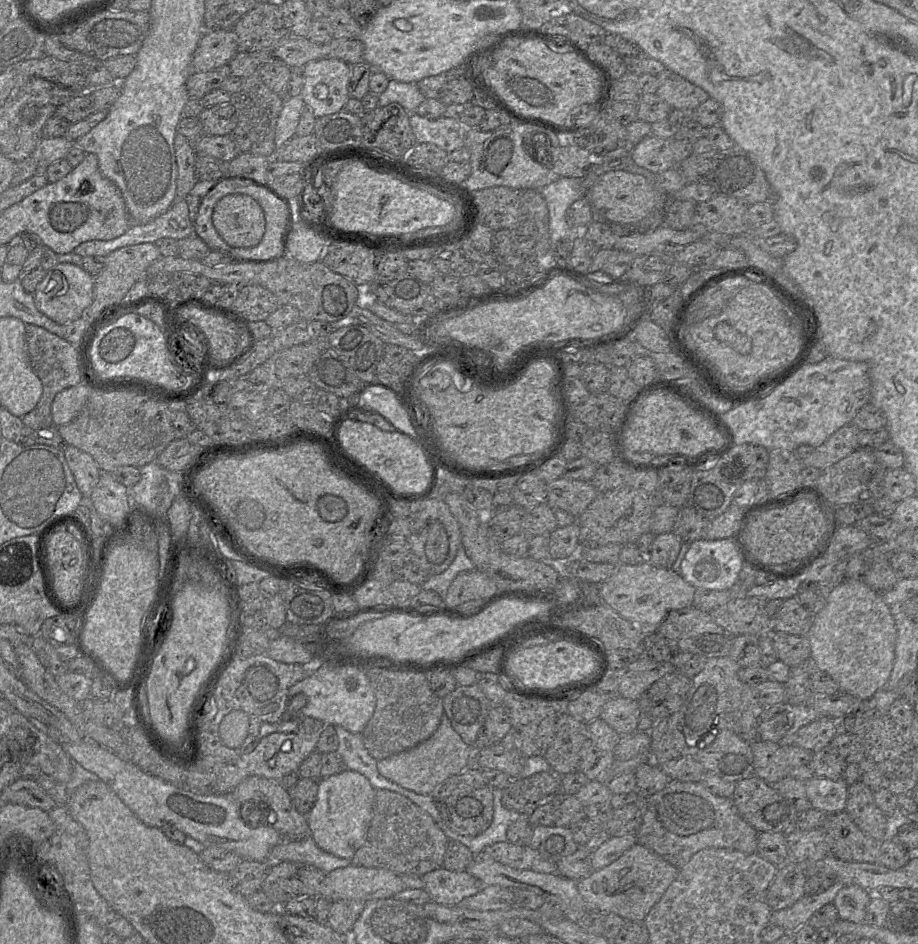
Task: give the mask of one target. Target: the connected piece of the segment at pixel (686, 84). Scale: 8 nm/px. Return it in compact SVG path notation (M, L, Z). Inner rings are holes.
M664 69L663 72L654 76L658 79L656 94L672 109L695 110L710 98L710 95L703 88L671 70Z

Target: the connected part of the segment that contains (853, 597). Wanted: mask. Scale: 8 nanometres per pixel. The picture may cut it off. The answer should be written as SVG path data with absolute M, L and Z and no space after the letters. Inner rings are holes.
M844 579L837 583L832 587L825 607L814 615L806 637L810 644L812 667L828 673L840 691L860 700L870 700L877 691L886 687L894 666L897 629L882 593L856 579Z

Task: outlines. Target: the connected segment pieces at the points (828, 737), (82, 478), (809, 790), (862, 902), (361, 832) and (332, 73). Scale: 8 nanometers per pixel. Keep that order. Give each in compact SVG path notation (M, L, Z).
M821 716L797 731L794 744L810 752L816 752L830 744L839 731L840 726L836 720Z
M64 445L63 453L77 487L87 501L97 485L102 471L88 453L74 446Z
M813 777L805 781L807 797L812 808L825 813L846 809L848 785L843 779Z
M855 884L844 886L833 902L838 910L839 919L854 923L864 922L866 908L872 894L869 890Z
M348 769L319 780L316 802L306 818L309 836L320 849L340 858L352 859L366 841L375 790L365 776Z
M320 58L308 62L302 70L300 96L316 118L345 108L350 97L351 65L337 58Z

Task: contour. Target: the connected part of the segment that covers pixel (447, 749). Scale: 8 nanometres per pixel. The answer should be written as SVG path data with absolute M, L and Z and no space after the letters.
M443 715L437 730L417 746L377 761L379 773L386 779L417 794L430 795L434 789L451 776L474 765L474 748L463 741Z

